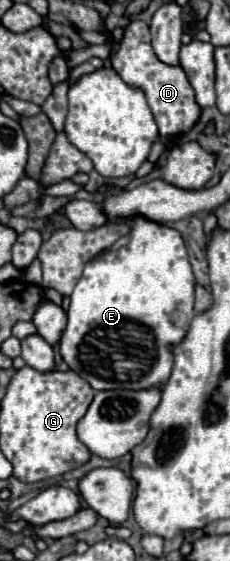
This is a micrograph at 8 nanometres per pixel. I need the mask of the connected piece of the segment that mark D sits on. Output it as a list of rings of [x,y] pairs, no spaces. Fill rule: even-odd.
[[[135,20],[125,28],[121,48],[113,56],[111,64],[113,64],[115,72],[123,78],[125,84],[145,92],[147,104],[155,116],[159,134],[163,138],[189,132],[199,122],[201,106],[195,100],[195,90],[191,88],[191,84],[185,76],[185,70],[181,66],[169,66],[157,58],[157,54],[151,48],[151,34],[149,34],[149,26],[145,22]]]

